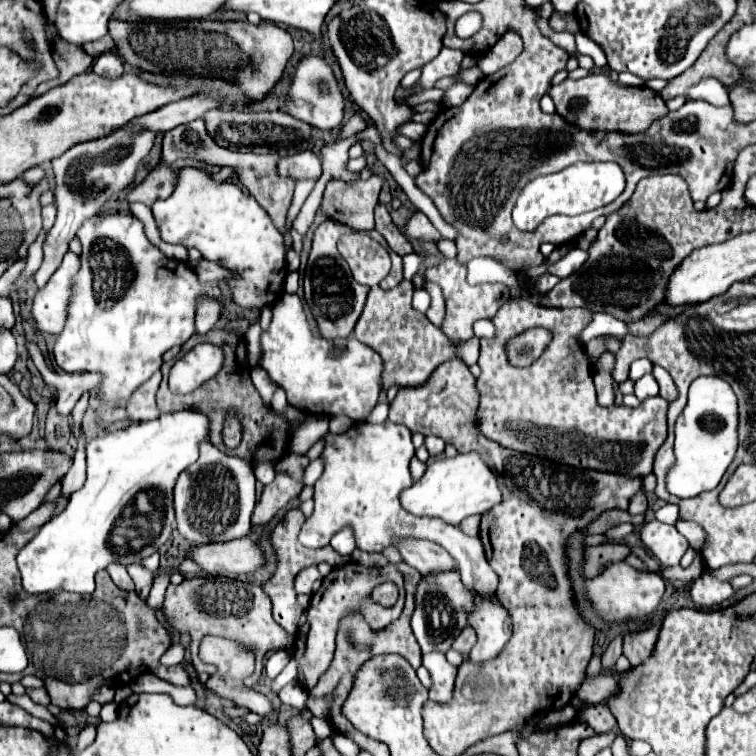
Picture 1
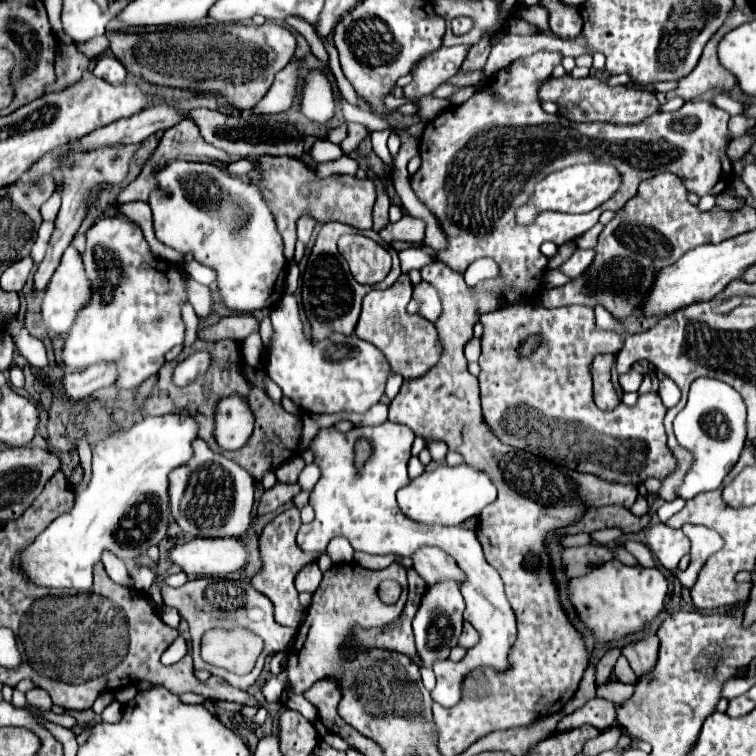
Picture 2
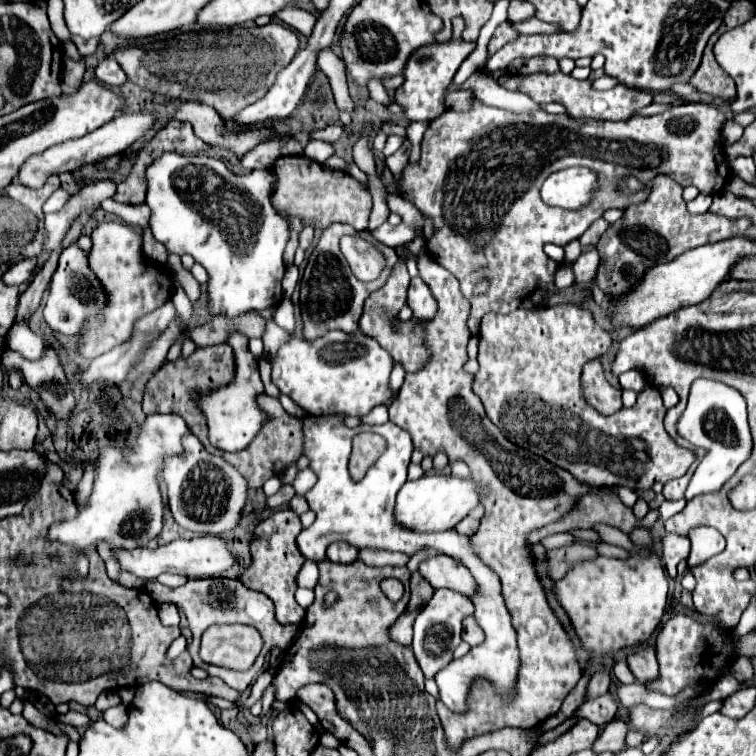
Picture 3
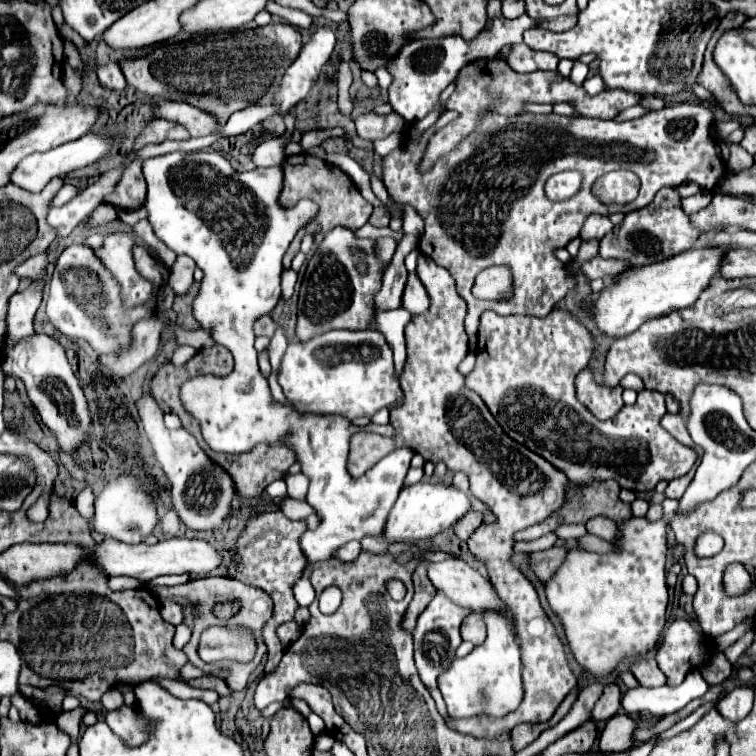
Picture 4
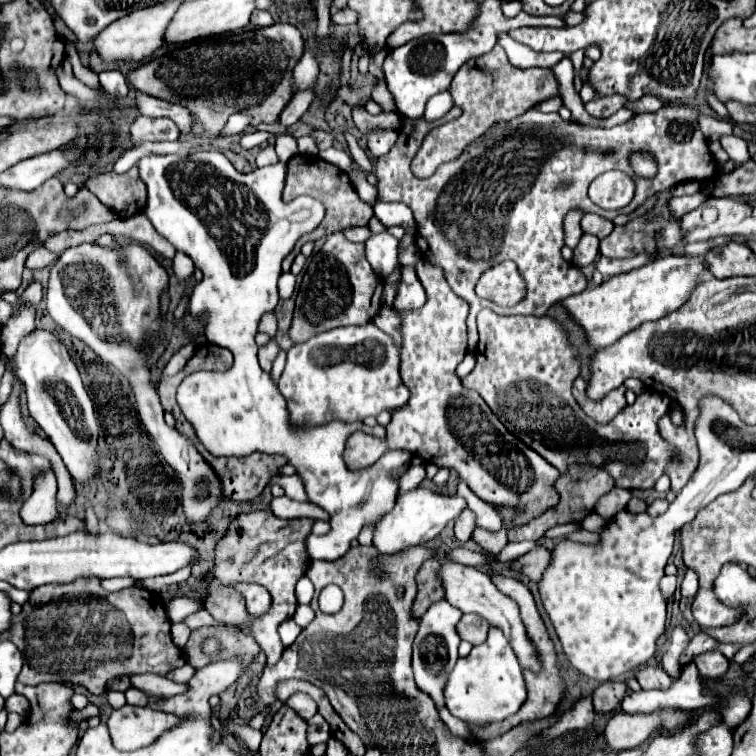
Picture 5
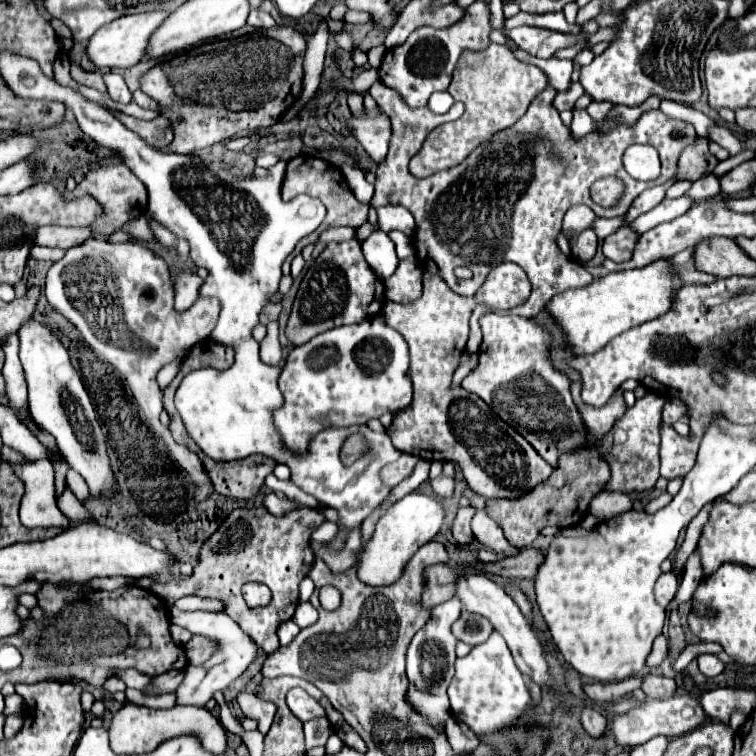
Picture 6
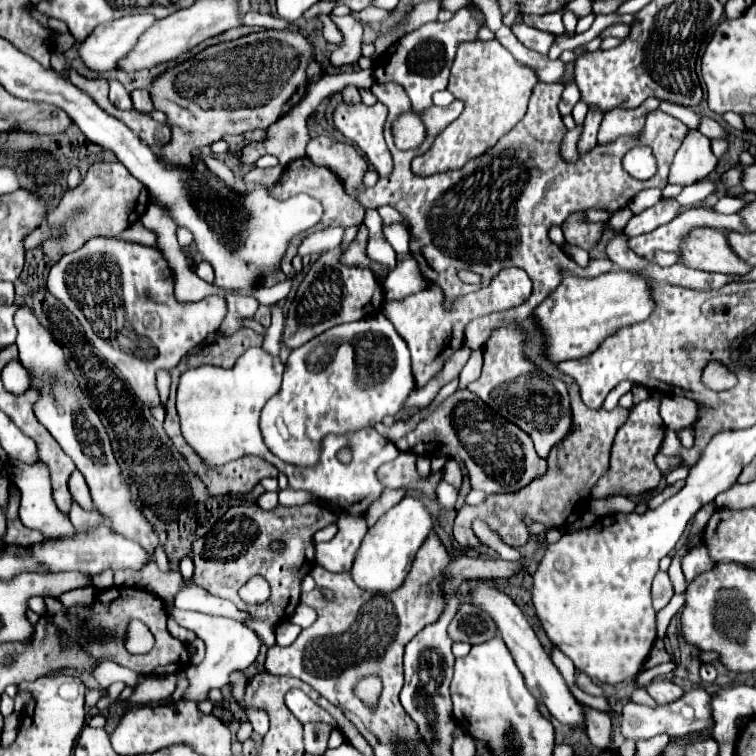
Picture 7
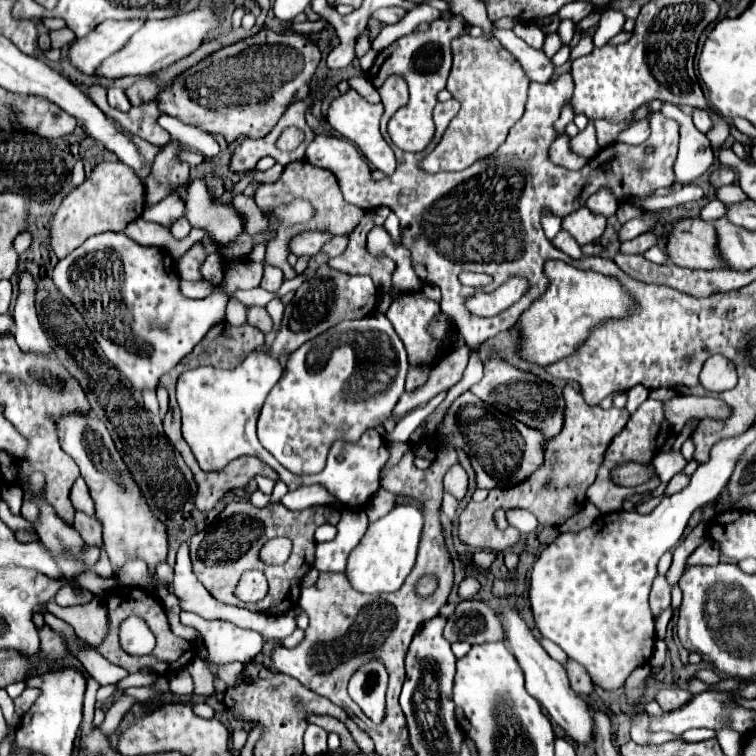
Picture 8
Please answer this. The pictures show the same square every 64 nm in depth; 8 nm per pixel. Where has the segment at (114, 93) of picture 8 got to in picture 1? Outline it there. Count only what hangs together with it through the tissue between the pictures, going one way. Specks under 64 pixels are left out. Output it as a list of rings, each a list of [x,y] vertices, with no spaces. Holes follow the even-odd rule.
[[[104,52],[100,56],[96,56],[92,70],[98,76],[106,76],[106,78],[116,78],[124,72],[124,60],[116,54],[116,52]]]

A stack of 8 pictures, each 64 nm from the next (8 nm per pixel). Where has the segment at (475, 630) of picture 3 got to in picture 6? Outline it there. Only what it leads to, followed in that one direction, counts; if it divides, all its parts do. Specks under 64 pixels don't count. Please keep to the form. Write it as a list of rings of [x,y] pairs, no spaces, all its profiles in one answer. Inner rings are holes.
[[[462,612],[460,618],[452,626],[452,632],[458,640],[462,640],[470,646],[476,646],[476,644],[482,644],[490,636],[492,624],[484,616]]]

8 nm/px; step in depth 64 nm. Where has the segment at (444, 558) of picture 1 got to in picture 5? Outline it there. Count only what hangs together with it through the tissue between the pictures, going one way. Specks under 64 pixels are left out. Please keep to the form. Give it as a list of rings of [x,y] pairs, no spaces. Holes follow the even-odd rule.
[[[446,562],[438,568],[438,578],[442,582],[442,588],[444,588],[444,594],[446,594],[446,600],[460,608],[462,612],[474,612],[474,614],[480,614],[482,618],[486,618],[490,624],[496,624],[498,628],[504,630],[506,638],[510,640],[518,660],[520,660],[520,666],[522,668],[530,668],[530,670],[538,670],[540,668],[540,662],[536,660],[536,648],[530,644],[530,640],[526,638],[526,630],[524,630],[524,624],[520,620],[520,614],[518,614],[518,606],[512,604],[512,600],[508,596],[504,596],[490,580],[488,574],[472,568],[472,566],[464,566],[464,564],[456,564],[456,562]]]

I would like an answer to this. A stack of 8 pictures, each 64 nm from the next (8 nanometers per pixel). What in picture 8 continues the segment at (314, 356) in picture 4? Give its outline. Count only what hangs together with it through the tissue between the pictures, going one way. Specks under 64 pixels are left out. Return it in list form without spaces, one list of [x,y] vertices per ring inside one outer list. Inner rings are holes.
[[[382,312],[360,320],[344,320],[314,340],[308,340],[288,356],[284,374],[268,394],[260,412],[258,438],[290,472],[316,474],[324,468],[328,448],[334,440],[358,440],[368,428],[376,428],[392,416],[392,410],[404,392],[406,370],[406,348]],[[350,384],[364,384],[364,392],[354,392]]]

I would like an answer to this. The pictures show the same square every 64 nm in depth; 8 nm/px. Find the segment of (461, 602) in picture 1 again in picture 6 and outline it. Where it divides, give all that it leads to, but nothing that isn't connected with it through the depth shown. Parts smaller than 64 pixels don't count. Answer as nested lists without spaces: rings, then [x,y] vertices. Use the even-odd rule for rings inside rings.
[[[452,598],[444,604],[438,604],[430,610],[430,618],[426,626],[412,638],[408,648],[408,660],[406,660],[406,672],[410,678],[410,692],[408,702],[428,720],[432,720],[434,726],[444,724],[450,718],[450,704],[446,696],[446,688],[454,676],[454,660],[456,660],[456,636],[452,636],[452,624],[460,616],[460,602],[458,598]]]

